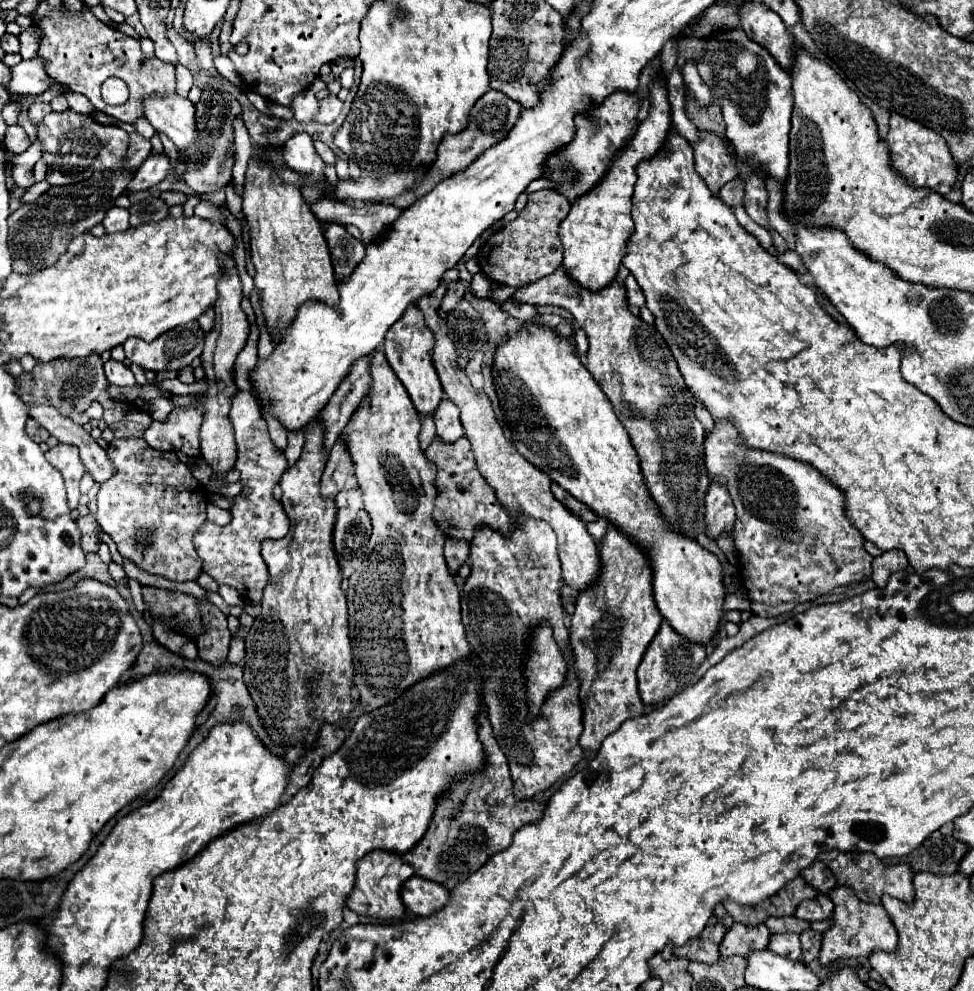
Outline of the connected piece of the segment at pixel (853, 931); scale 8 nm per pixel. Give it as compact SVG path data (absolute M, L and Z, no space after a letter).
M836 886L828 896L834 902L834 914L832 914L832 926L822 934L820 962L824 966L840 958L870 956L874 950L892 952L898 946L896 928L880 904L866 904L858 900L854 890L848 886Z

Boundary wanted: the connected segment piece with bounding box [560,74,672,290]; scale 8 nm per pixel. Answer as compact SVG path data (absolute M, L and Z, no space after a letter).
M660 74L660 84L650 84L650 112L648 118L640 122L640 128L636 128L636 136L632 136L632 144L628 148L622 148L612 160L612 166L600 178L600 184L588 192L588 196L582 196L580 200L572 202L572 208L566 216L566 220L560 224L560 240L564 244L564 268L566 272L588 290L600 290L606 288L618 272L618 266L626 254L628 236L632 236L632 192L636 184L636 164L640 160L652 158L658 150L662 150L664 140L668 132L672 130L672 110L668 100L668 88L664 84L664 76Z

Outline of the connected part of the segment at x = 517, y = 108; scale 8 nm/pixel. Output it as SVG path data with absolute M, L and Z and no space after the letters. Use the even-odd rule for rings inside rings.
M490 90L486 92L472 108L470 112L470 124L464 132L460 134L446 134L438 146L438 158L434 162L434 166L430 168L430 174L424 178L424 184L420 188L416 188L416 192L412 192L412 196L396 196L396 200L384 200L384 204L392 204L398 208L408 208L410 204L414 204L416 198L424 196L428 192L428 188L432 190L440 180L464 170L468 164L472 164L484 150L488 150L490 146L494 146L496 142L500 142L502 138L508 136L508 132L512 130L512 126L516 124L518 116L522 112L522 106L512 102L512 98L504 96L502 92Z

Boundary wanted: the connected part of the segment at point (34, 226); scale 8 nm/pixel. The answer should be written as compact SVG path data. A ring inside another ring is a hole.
M132 132L126 160L118 170L96 172L92 178L74 186L54 186L48 192L44 192L36 202L24 204L16 212L12 212L8 216L10 224L8 244L14 258L12 262L14 272L32 274L56 264L56 260L64 254L70 238L90 232L92 226L102 222L108 208L114 206L114 200L124 194L128 182L134 178L134 172L150 156L150 150L152 150L150 140L146 140L138 132ZM44 250L58 250L58 252L44 252Z

